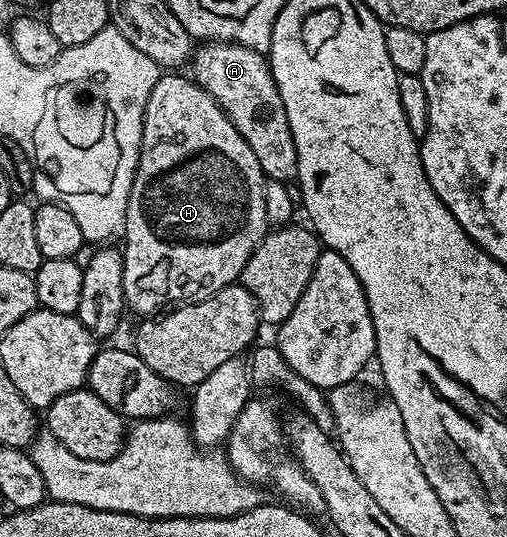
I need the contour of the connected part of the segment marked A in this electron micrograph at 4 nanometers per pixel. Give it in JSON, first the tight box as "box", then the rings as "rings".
{"box":[191,41,297,183],"rings":[[[206,41],[194,49],[191,59],[191,77],[201,85],[223,108],[223,112],[239,128],[239,136],[251,144],[251,152],[255,152],[255,160],[259,160],[261,170],[266,179],[271,181],[292,183],[297,176],[297,153],[295,140],[291,136],[291,124],[287,120],[287,108],[283,108],[283,96],[279,96],[279,88],[273,79],[273,69],[269,66],[268,57],[260,50],[252,50],[238,42]]]}

